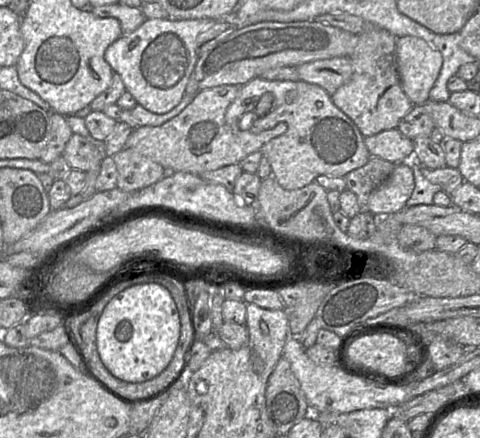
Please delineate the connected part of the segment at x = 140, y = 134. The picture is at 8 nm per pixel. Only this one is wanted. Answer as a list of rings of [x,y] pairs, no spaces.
[[[220,85],[200,90],[182,112],[162,125],[134,128],[125,147],[149,157],[166,169],[194,175],[240,163],[251,153],[261,151],[268,141],[287,131],[285,122],[259,133],[241,131],[235,123],[230,127],[226,122],[226,111],[237,97],[240,87]]]

